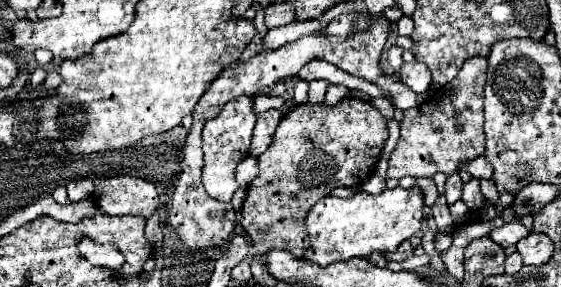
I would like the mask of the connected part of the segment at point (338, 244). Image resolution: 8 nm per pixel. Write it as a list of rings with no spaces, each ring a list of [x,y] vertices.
[[[419,186],[415,188],[385,188],[381,194],[355,192],[351,198],[325,196],[315,204],[307,216],[307,232],[311,238],[311,248],[305,258],[319,266],[329,266],[339,260],[349,260],[355,256],[369,256],[371,252],[395,252],[397,246],[419,234],[425,218],[425,202]]]

